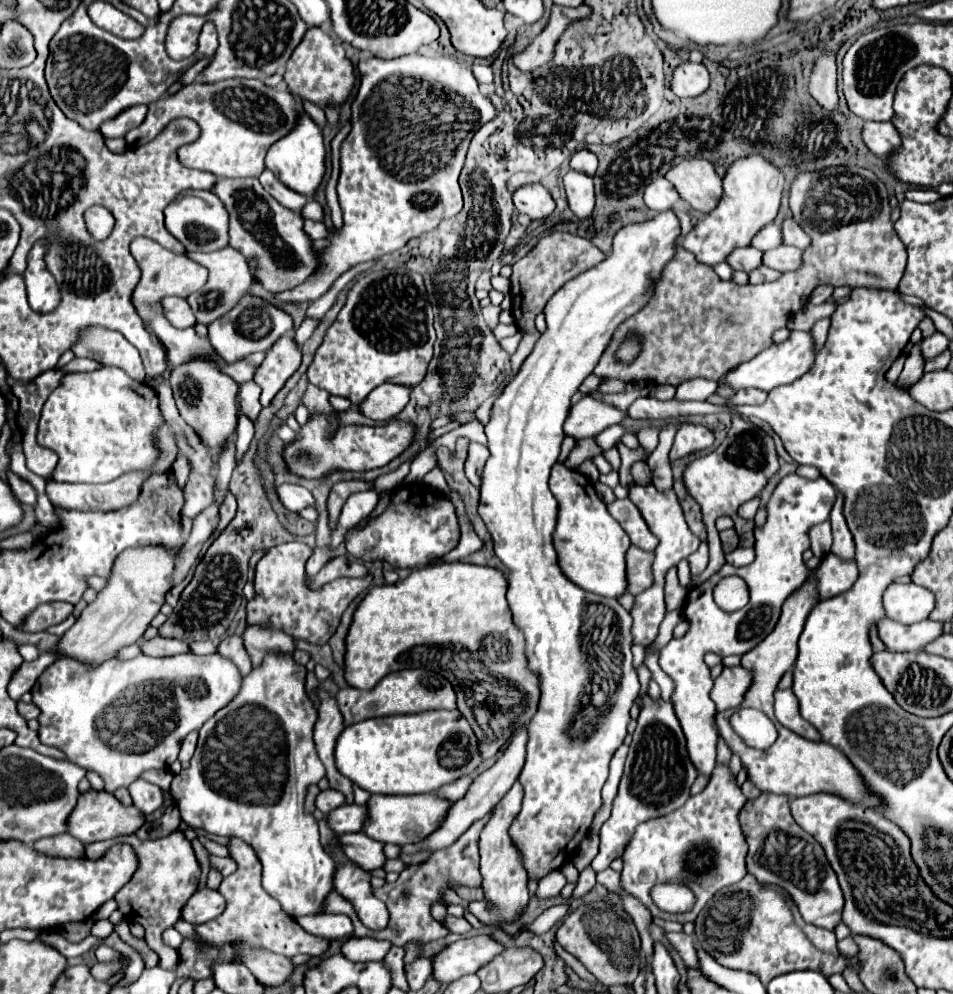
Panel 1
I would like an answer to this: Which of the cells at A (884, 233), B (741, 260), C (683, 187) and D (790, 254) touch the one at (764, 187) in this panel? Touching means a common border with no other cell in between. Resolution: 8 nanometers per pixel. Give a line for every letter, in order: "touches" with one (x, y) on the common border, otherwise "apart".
A: touches (694, 256)
B: touches (736, 249)
C: touches (719, 200)
D: apart

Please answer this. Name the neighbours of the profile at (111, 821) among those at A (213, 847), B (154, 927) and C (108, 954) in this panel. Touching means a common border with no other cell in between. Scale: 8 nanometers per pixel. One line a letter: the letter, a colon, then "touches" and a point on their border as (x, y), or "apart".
A: apart
B: touches (109, 839)
C: apart

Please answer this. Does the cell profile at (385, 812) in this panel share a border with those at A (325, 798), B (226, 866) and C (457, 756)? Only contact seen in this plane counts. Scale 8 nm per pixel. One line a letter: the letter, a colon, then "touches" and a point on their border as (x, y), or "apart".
A: apart
B: apart
C: touches (403, 794)

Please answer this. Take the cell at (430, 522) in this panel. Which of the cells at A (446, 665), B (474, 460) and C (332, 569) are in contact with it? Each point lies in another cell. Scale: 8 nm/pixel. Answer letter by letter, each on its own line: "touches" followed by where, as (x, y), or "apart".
A: touches (426, 564)
B: apart
C: touches (353, 558)

